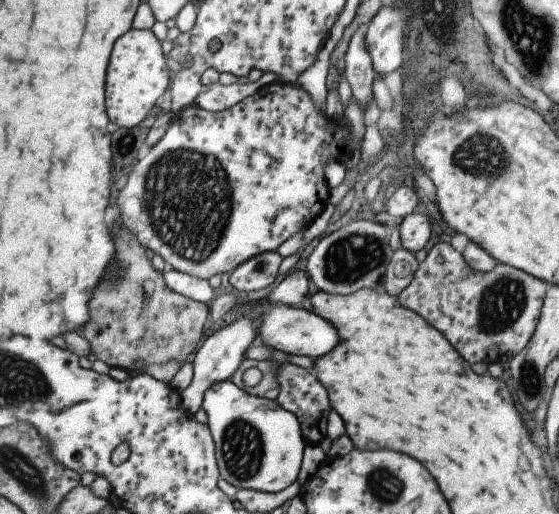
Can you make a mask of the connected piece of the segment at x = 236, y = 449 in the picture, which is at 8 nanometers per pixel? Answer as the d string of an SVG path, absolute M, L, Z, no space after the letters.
M230 379L211 383L203 392L201 408L206 414L206 426L210 431L219 478L236 488L277 493L297 480L303 448L306 446L300 434L299 422L290 412L281 409L275 400L261 399L240 390Z

